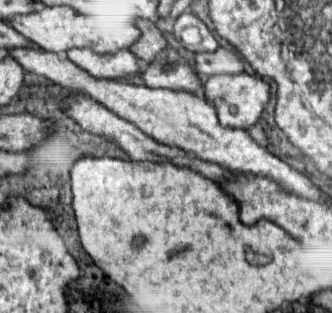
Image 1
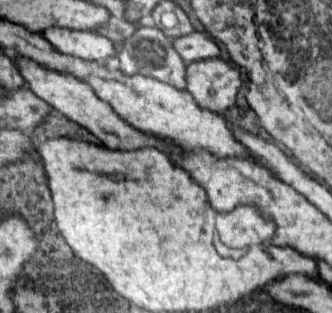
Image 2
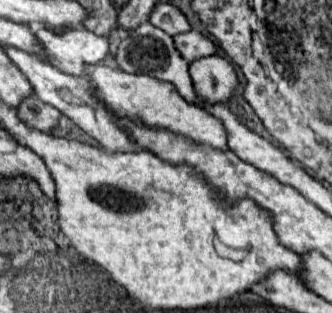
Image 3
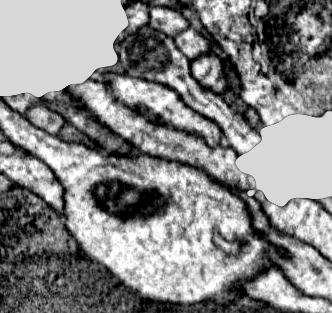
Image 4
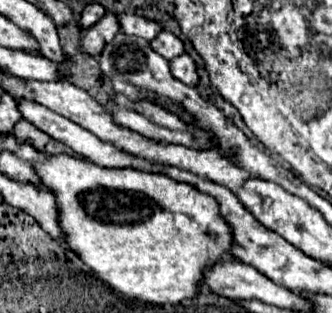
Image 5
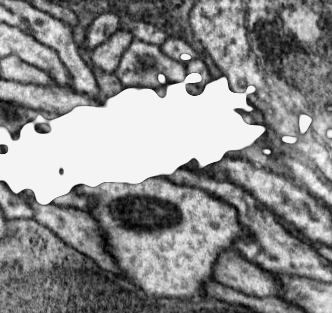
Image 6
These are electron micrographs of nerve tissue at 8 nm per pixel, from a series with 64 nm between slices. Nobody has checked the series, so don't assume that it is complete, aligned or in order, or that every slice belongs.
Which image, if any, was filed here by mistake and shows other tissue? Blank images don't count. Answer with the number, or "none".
none

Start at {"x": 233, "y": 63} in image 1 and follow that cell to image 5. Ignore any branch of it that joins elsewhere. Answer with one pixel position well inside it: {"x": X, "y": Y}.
{"x": 166, "y": 44}

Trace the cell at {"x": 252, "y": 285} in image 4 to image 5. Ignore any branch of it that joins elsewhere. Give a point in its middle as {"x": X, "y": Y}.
{"x": 234, "y": 280}

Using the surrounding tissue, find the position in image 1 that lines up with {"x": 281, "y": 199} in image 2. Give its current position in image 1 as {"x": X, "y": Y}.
{"x": 307, "y": 210}

